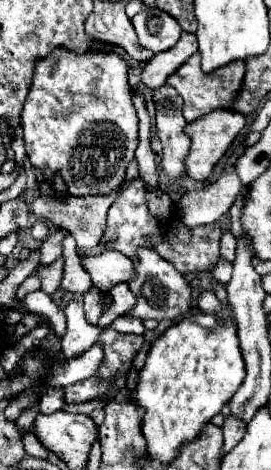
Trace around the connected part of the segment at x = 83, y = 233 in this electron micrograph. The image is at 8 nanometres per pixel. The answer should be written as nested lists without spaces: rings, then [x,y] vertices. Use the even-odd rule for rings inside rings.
[[[113,191],[111,195],[105,197],[67,197],[67,199],[51,199],[51,197],[39,197],[33,203],[33,215],[45,221],[51,221],[55,227],[67,229],[79,247],[95,247],[99,245],[101,233],[105,229],[105,217],[107,217],[107,209],[111,207],[111,203],[115,201],[117,191]]]

